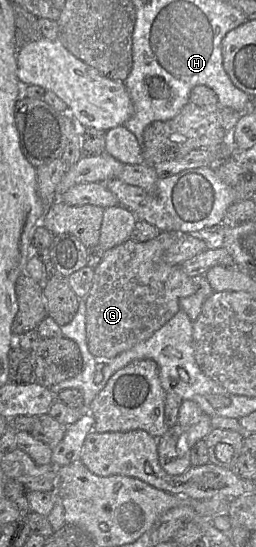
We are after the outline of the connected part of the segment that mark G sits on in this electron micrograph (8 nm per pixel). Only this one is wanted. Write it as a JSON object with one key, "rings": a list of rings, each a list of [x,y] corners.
{"rings":[[[176,231],[161,232],[156,238],[154,238],[154,239],[152,239],[150,241],[147,241],[147,242],[136,242],[136,241],[133,241],[133,240],[129,239],[129,240],[125,241],[124,243],[122,243],[120,245],[117,245],[117,246],[115,246],[115,247],[113,247],[113,248],[108,249],[108,250],[105,251],[104,256],[103,256],[101,262],[98,264],[98,266],[96,268],[94,268],[93,284],[92,284],[92,287],[91,287],[90,291],[88,292],[86,298],[85,298],[85,301],[86,301],[86,332],[87,332],[87,343],[88,343],[89,351],[95,357],[98,357],[98,358],[107,358],[107,359],[108,358],[113,358],[113,357],[117,356],[120,353],[122,353],[122,352],[124,352],[126,350],[131,349],[136,344],[147,340],[148,338],[150,338],[154,334],[154,332],[156,332],[158,329],[160,329],[166,322],[168,322],[180,310],[180,303],[179,303],[180,299],[188,297],[188,296],[196,293],[196,289],[195,289],[195,286],[193,284],[192,277],[190,277],[185,272],[183,272],[182,269],[180,268],[180,266],[178,266],[178,265],[169,265],[169,264],[165,263],[164,260],[163,260],[163,254],[165,253],[165,251],[168,248],[170,248],[178,240],[178,238],[181,235],[183,235],[183,234],[189,234],[189,233],[179,233],[179,232],[176,232]]]}

